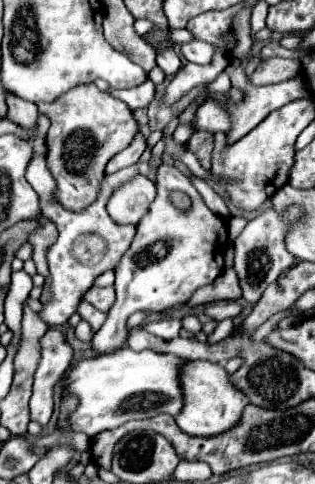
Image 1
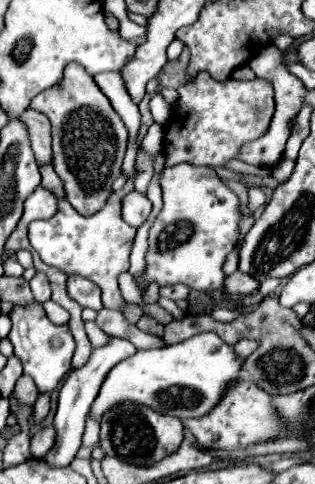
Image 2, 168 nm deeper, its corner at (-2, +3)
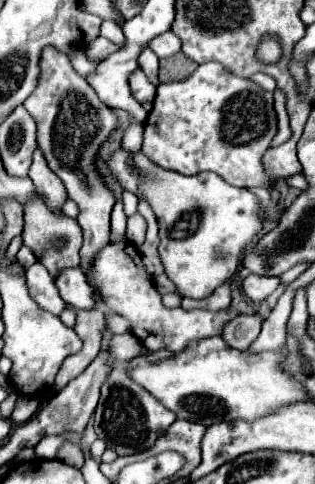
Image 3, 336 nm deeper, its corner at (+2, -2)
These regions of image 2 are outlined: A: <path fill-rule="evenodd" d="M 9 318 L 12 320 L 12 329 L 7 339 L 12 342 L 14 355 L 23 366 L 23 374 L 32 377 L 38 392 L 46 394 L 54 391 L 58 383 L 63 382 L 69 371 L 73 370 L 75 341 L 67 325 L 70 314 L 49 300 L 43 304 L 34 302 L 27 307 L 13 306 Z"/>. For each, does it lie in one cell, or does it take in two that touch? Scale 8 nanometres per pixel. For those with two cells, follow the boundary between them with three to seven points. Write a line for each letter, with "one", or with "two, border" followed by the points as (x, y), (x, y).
A: two, border (42, 304), (41, 307), (45, 314), (54, 323), (59, 325), (66, 324)

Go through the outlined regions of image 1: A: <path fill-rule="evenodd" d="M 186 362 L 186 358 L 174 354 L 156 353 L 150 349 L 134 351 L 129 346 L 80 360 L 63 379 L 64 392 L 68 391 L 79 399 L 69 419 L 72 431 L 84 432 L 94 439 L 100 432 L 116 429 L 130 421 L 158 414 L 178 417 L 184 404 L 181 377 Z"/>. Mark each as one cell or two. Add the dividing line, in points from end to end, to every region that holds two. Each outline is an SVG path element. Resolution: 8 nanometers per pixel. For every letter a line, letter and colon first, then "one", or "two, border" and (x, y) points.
A: one

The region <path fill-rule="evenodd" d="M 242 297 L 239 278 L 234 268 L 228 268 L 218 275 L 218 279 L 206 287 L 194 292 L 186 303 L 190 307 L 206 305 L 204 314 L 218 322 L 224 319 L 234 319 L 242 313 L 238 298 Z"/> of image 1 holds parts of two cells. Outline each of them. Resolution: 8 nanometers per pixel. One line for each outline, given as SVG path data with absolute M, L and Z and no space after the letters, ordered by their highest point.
M228 268L218 275L218 279L206 287L194 292L193 296L186 303L190 307L200 307L217 301L237 301L242 297L239 278L234 268Z
M217 301L208 303L204 308L204 314L218 322L224 319L234 319L242 313L242 307L237 301Z

